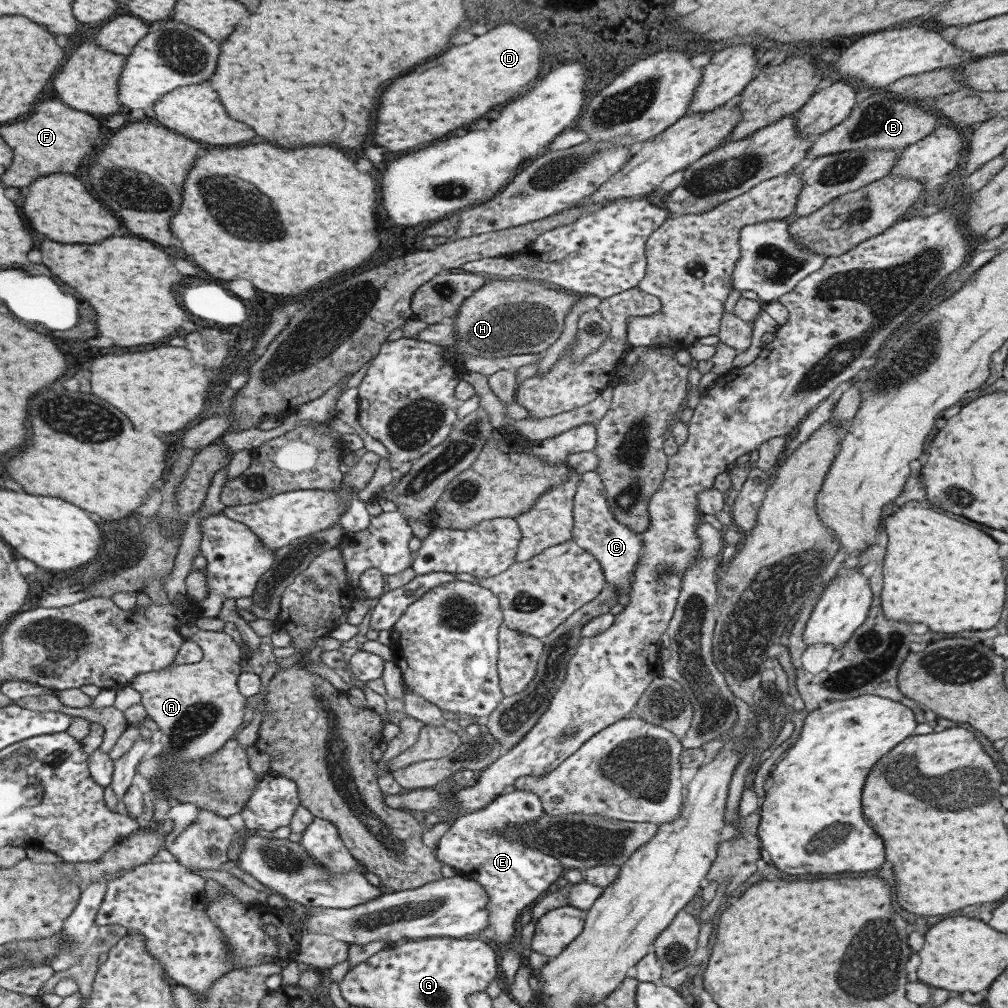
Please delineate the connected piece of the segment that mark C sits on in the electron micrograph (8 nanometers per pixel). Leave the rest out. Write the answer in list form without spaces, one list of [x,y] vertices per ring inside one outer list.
[[[595,470],[584,473],[578,481],[577,491],[573,498],[573,519],[573,537],[571,540],[592,554],[592,557],[600,563],[605,581],[619,592],[619,603],[625,606],[630,602],[630,596],[627,592],[629,590],[629,576],[639,561],[644,545],[640,533],[624,526],[611,513],[603,480]]]

